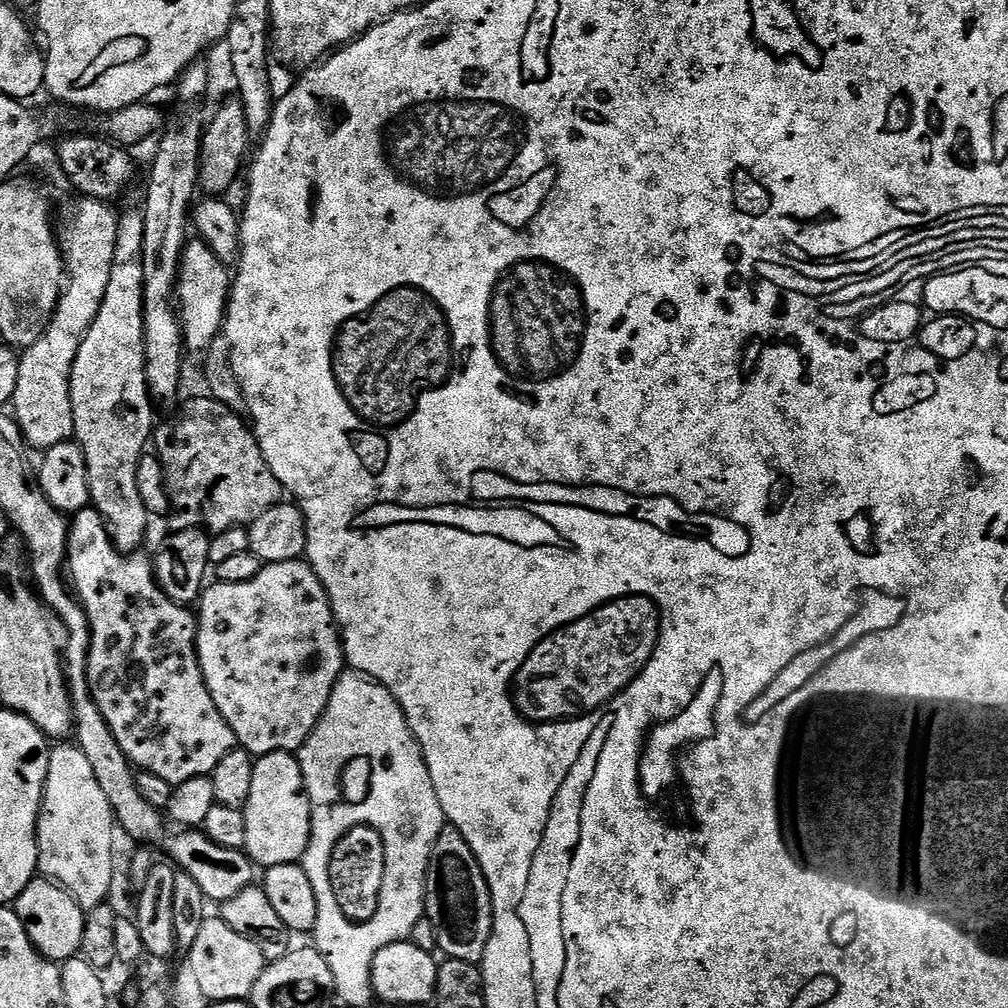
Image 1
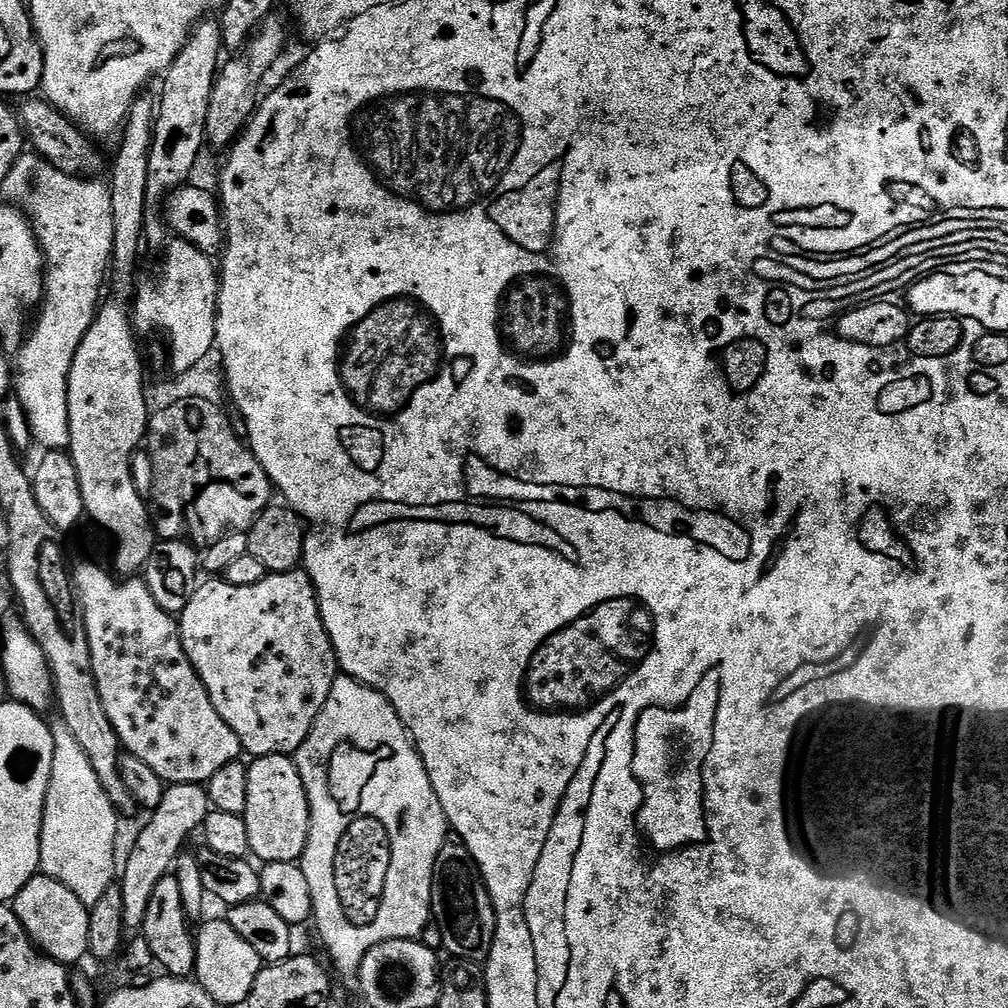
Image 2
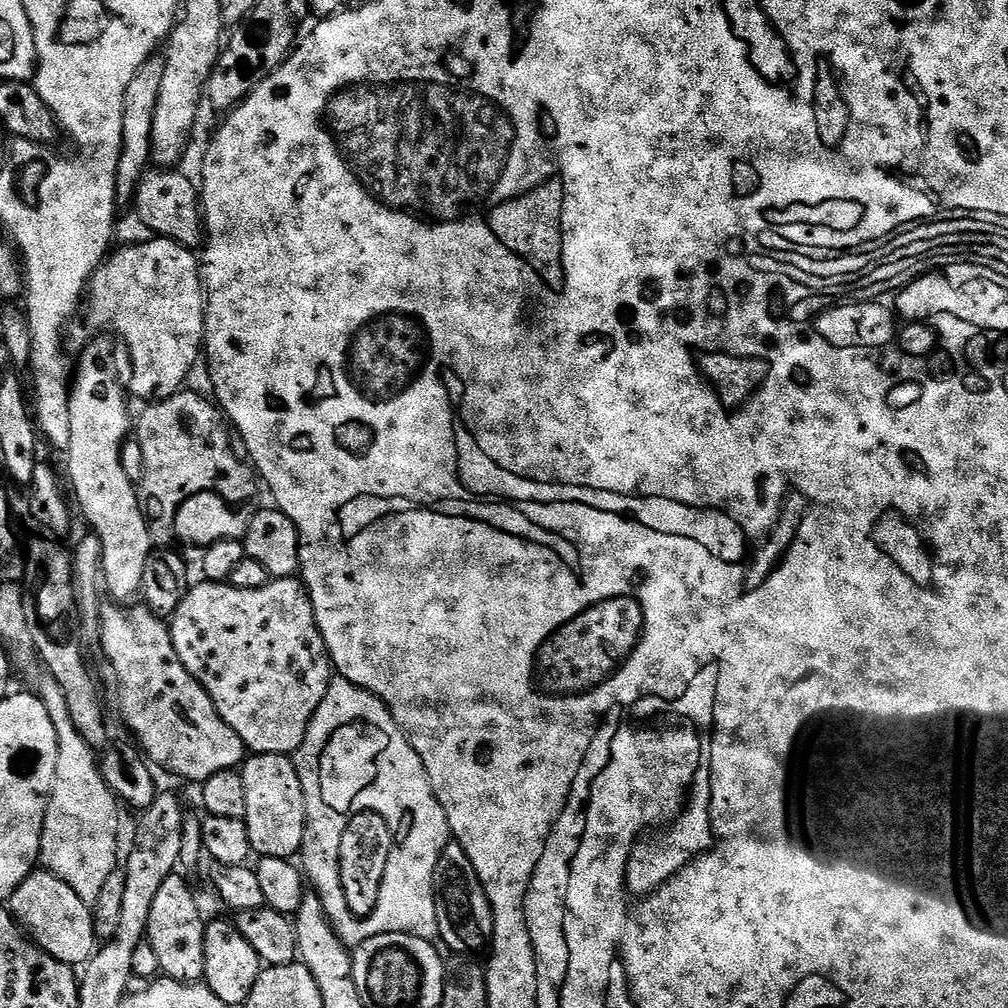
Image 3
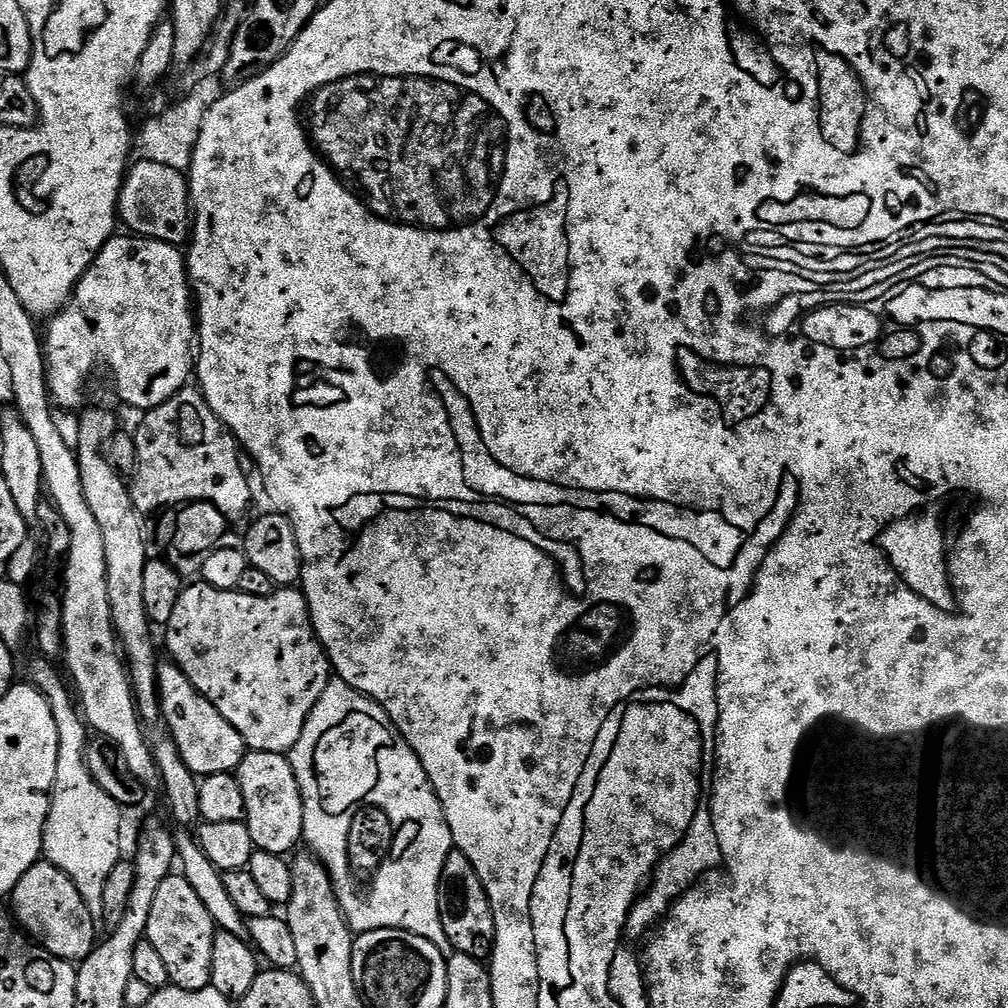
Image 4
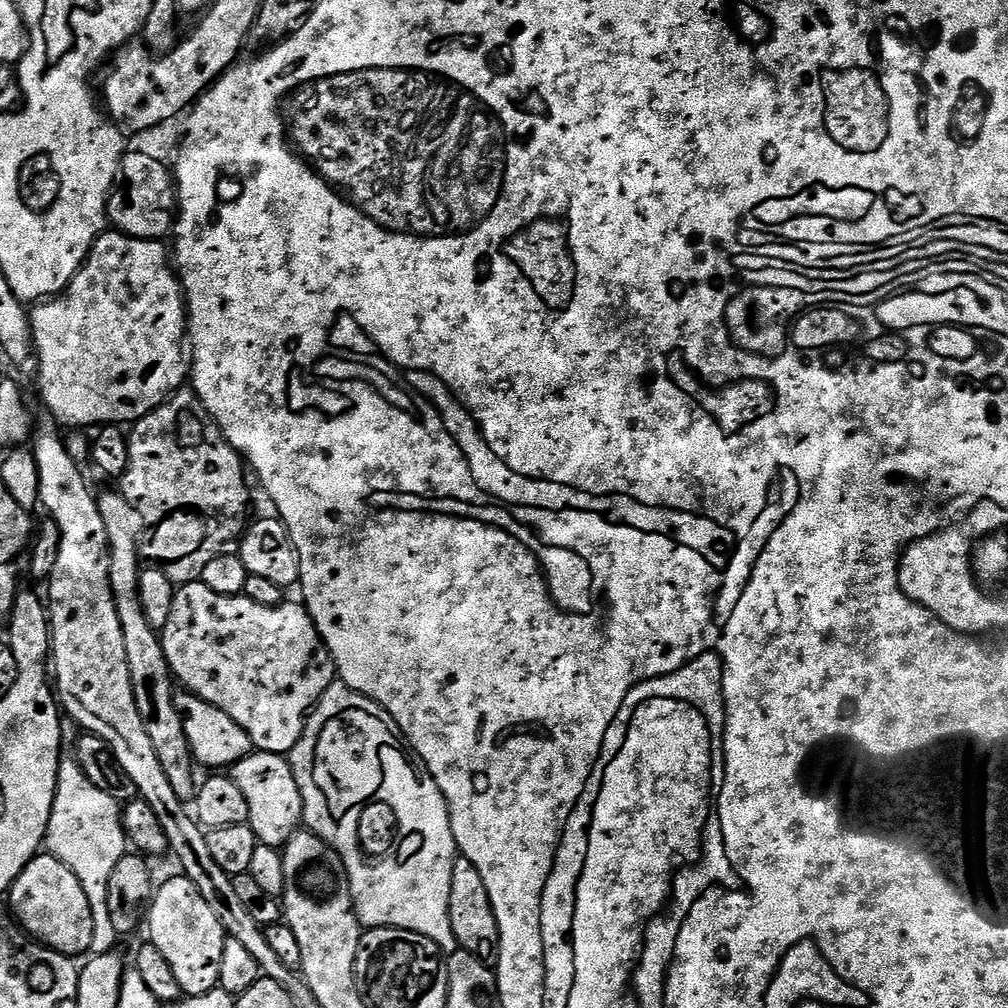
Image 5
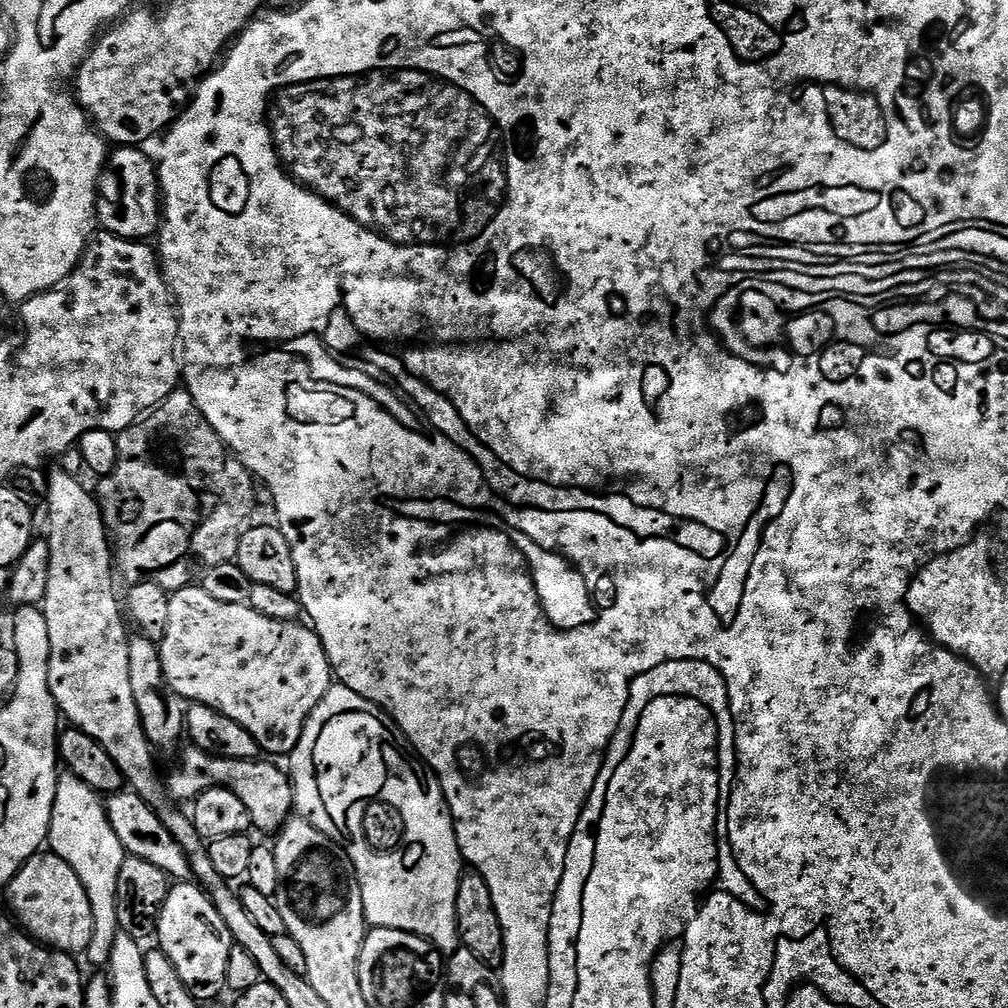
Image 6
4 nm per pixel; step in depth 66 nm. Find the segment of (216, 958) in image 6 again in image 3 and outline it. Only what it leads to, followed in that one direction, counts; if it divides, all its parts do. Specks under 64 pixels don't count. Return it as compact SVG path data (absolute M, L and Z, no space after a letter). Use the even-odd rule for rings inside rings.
M174 874L162 882L154 897L154 907L150 909L150 922L146 939L154 946L158 966L165 977L176 982L198 984L204 979L206 970L206 950L204 930L206 916L200 913L200 904L192 893L192 888L183 880L183 875Z

